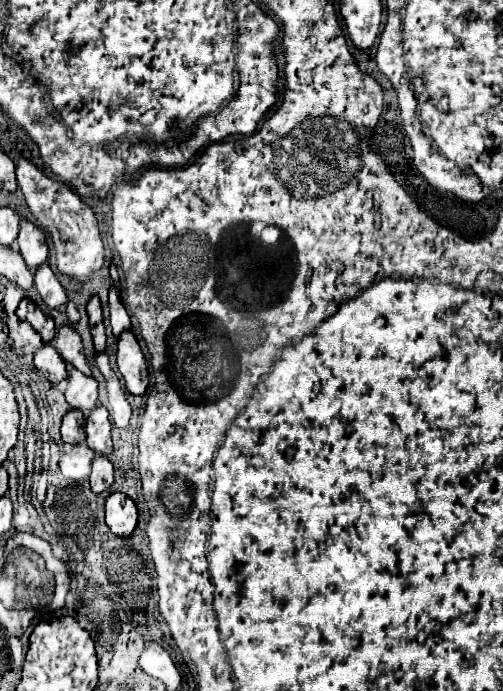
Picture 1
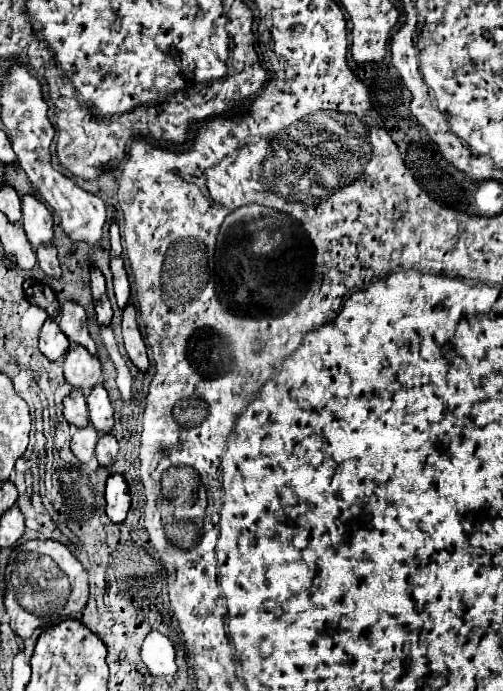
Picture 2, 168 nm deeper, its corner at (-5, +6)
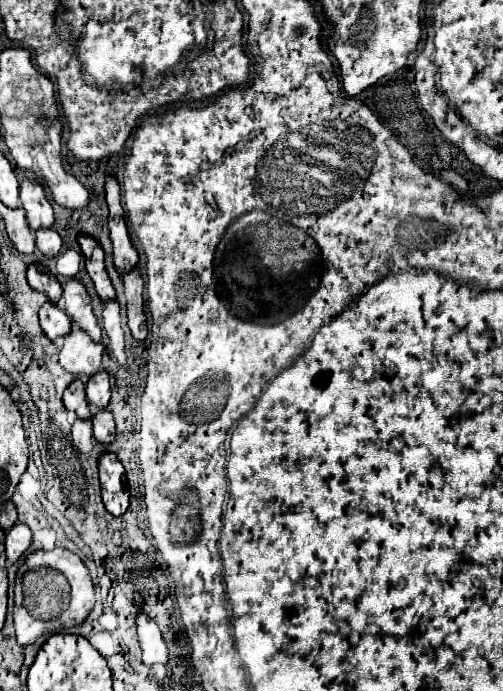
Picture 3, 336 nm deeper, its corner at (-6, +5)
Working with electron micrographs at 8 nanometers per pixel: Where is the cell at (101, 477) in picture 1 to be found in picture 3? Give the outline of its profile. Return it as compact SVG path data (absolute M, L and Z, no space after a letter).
M100 409L94 413L92 417L92 425L94 425L94 437L104 443L104 445L110 445L114 443L116 439L116 433L114 433L114 417L108 409Z

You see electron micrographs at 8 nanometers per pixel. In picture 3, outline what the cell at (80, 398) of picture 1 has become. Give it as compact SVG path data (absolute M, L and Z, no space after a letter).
M72 325L72 331L64 337L62 349L60 349L60 365L78 375L78 373L86 373L86 375L94 375L100 369L100 359L104 353L104 345L92 341L92 337Z

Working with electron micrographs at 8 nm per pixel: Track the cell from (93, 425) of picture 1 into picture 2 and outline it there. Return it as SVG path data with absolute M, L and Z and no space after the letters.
M97 384L91 390L87 406L89 406L89 420L95 426L95 430L101 434L109 434L113 430L113 406L107 398L107 390L101 384Z

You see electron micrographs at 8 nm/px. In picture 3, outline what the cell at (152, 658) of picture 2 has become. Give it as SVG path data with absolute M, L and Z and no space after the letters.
M138 613L136 627L138 627L138 643L144 649L144 663L146 665L154 665L154 663L166 665L168 649L166 649L166 643L162 639L160 629L154 623L154 619L148 617L146 613Z

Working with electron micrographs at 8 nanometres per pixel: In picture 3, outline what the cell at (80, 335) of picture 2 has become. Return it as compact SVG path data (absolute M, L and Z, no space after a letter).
M70 279L64 285L64 305L62 309L66 311L66 315L70 315L70 319L74 323L78 323L78 327L86 327L86 331L90 331L92 339L102 339L102 327L98 325L98 319L92 311L92 301L90 295L84 287L82 281L78 279Z

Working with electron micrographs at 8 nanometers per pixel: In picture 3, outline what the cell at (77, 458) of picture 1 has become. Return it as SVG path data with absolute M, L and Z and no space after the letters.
M76 419L74 425L72 425L72 441L74 445L82 451L82 453L88 453L92 451L92 441L94 441L94 435L92 435L92 419Z

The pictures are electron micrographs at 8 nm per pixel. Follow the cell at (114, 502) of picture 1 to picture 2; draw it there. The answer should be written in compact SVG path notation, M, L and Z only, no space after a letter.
M115 474L107 478L107 492L105 492L105 500L107 500L107 516L119 524L127 518L127 512L131 508L131 496L129 496L129 488L123 476Z

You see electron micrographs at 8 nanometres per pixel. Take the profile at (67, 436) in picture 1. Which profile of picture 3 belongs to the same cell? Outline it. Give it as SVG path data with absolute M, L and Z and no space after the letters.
M76 377L68 389L64 391L64 397L62 397L66 409L70 411L76 411L76 415L80 419L90 419L92 417L92 409L88 405L88 399L86 399L86 391L84 391L84 383Z

